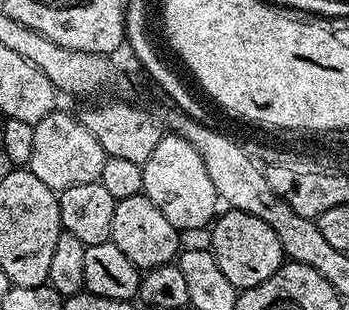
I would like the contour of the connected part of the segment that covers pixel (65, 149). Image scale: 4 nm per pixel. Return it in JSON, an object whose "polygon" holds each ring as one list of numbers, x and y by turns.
{"polygon":[[55,112,44,116,44,120,33,123,32,156,28,168,43,184,48,184,55,192,72,188,76,184,97,182,100,172,104,169,107,158,104,148,100,148,100,140,84,128,77,117,70,114]]}

